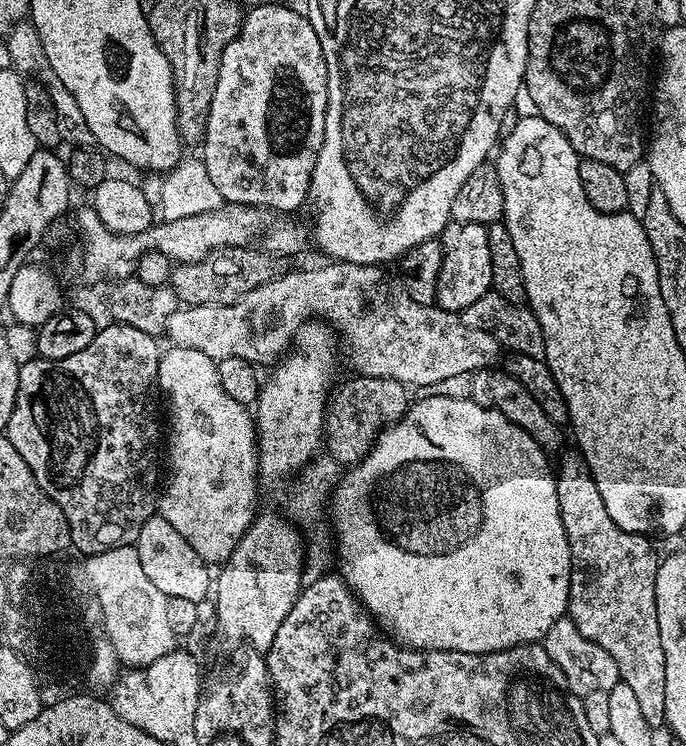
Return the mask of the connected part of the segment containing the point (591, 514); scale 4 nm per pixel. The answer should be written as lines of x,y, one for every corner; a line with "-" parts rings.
578,450
571,451
561,451
558,456
560,465
557,463
554,468
556,489
558,490
558,510
562,514
562,530
566,530
566,542
570,546
570,558
572,559
566,616
567,619
574,622
574,626
578,626
578,630
585,638
590,638
590,642
598,642
598,646
602,646
602,650
606,650
606,654
610,654
610,658
614,658
614,666
618,666
621,681
626,686
630,686
632,693
638,697
638,706
642,706
642,715
646,718
646,722
654,730
660,730
666,724
666,654
662,654
662,634
658,634
658,606
656,605
656,575
660,569
661,557
656,556
655,550
652,549
653,541
649,537
640,536
637,532
622,530
616,525
614,518
610,518
610,514
606,514
606,505
602,502
602,494
598,494
598,486
590,474
590,466
586,466
584,456

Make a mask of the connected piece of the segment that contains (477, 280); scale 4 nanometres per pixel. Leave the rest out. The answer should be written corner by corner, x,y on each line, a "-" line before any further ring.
449,222
438,239
442,246
442,270
438,274
435,307
459,314
466,310
466,306
478,302
482,294
492,291
488,225

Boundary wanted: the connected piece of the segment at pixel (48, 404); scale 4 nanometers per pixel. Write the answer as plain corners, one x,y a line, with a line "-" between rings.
108,322
108,325
101,327
97,331
94,342
90,342
90,346
86,346
86,350
78,350
78,354
70,354
70,358
62,358
61,360
42,360
34,359
30,362
20,365
20,373
18,374
18,394
14,402
14,410
10,414
10,422
6,429
6,435
9,442
14,446
14,450
18,450
18,454
22,454
22,462
26,462
26,466
30,466
30,470
34,474
34,478
38,482
38,486
42,486
42,490
47,494
52,501
54,501
62,510
62,514
68,523
68,538
71,547
77,548
78,551
84,552
85,557
93,556
94,554
102,554
106,550
114,550
118,546
126,546
127,544
135,545
136,539
144,532
144,527
148,524
148,519
151,516
155,517
158,512
158,489
162,484
162,476
160,480
160,460
162,464
162,432
160,436
160,424
156,421
156,396
158,400
158,366
160,365
160,358
162,355
161,341
157,337
146,334
142,330
134,330
134,326
126,326
125,324
117,324
115,322

